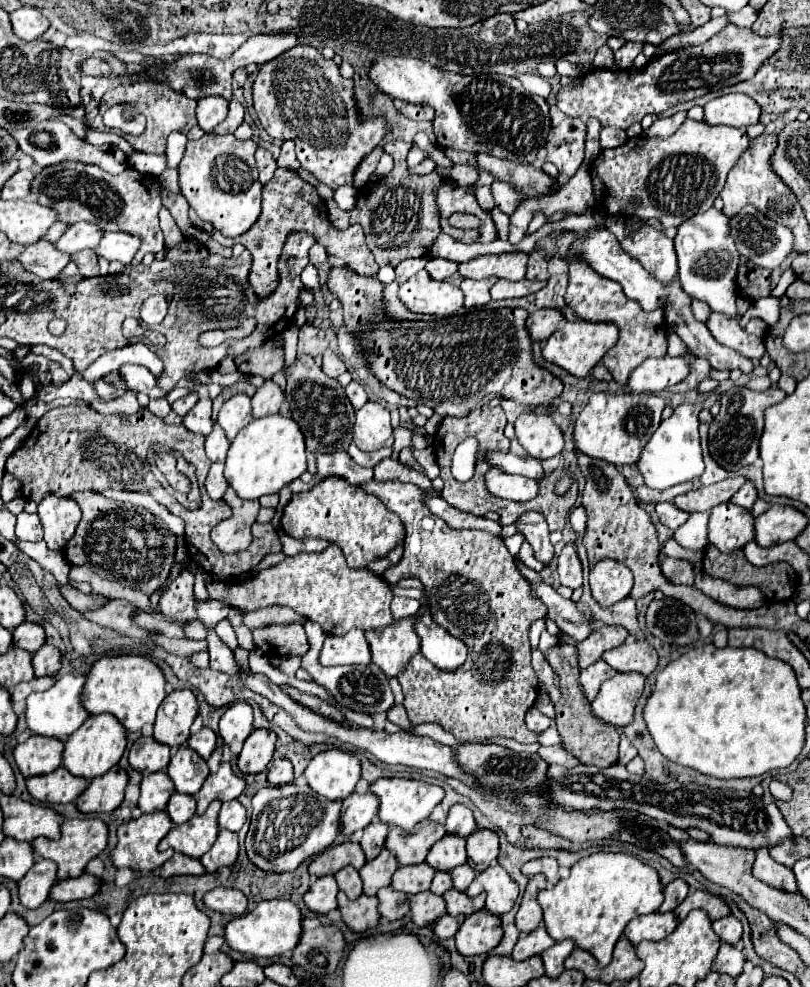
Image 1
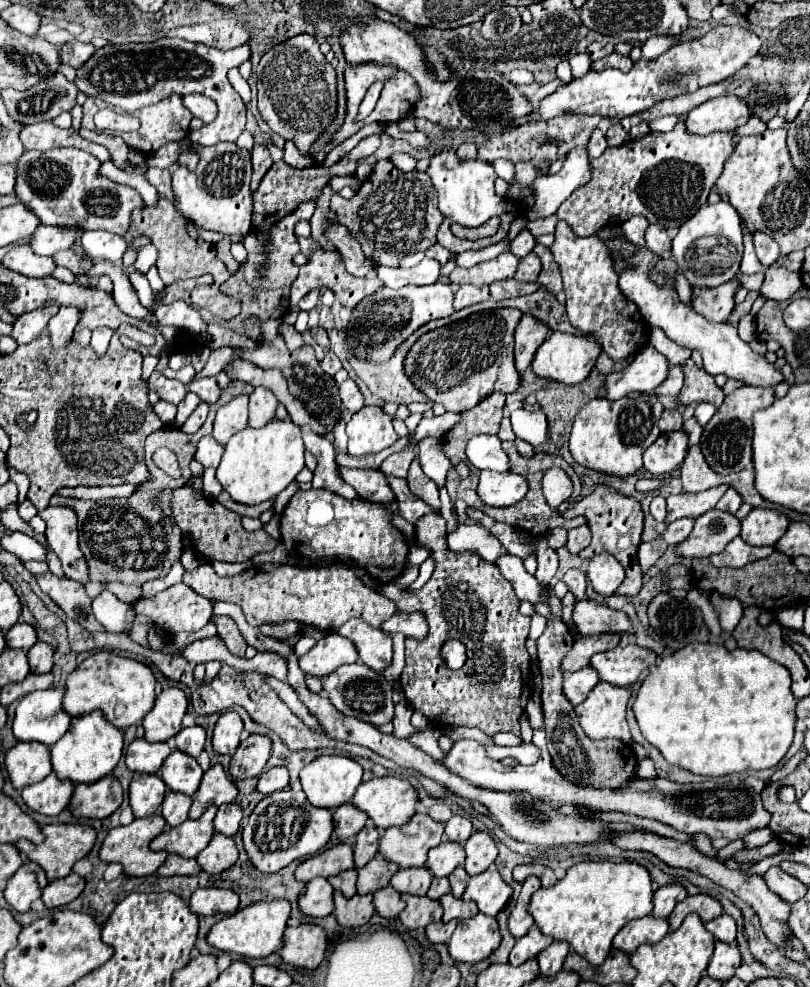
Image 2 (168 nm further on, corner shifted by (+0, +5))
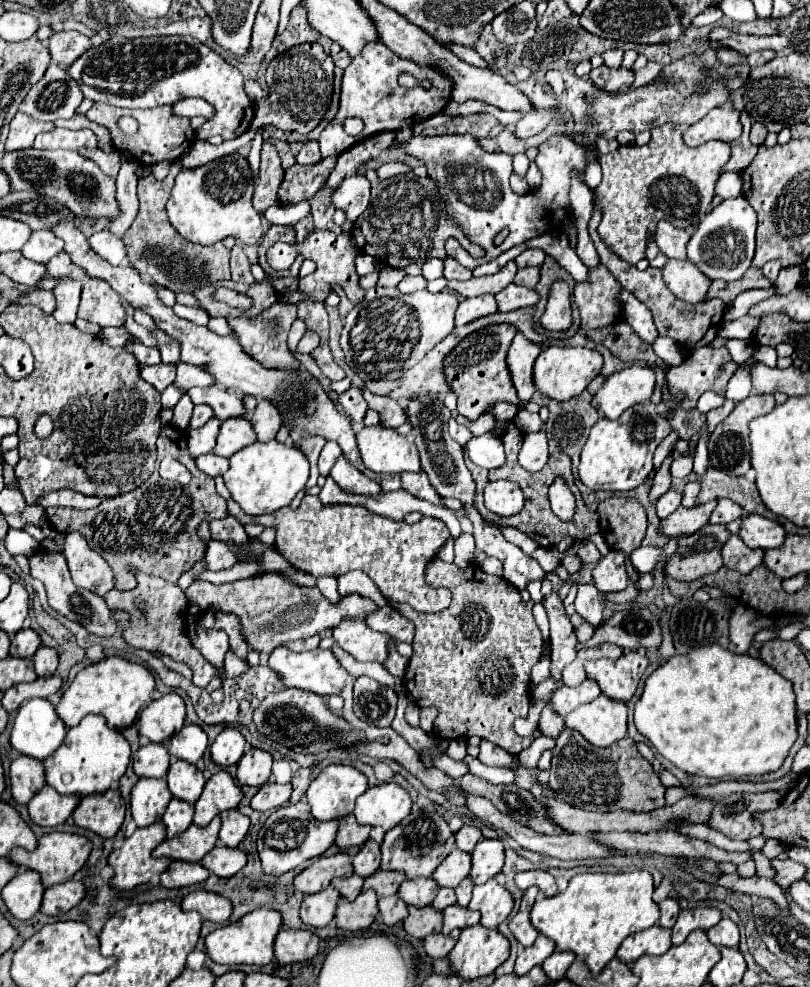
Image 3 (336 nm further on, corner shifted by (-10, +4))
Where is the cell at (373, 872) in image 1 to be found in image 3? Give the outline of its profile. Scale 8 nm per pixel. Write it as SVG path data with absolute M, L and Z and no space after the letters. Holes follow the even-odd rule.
M377 870L375 874L371 874L369 878L365 878L365 884L363 884L363 890L369 890L373 888L377 892L379 898L383 896L391 896L391 894L397 894L397 888L399 884L405 880L403 872L387 872L387 870Z

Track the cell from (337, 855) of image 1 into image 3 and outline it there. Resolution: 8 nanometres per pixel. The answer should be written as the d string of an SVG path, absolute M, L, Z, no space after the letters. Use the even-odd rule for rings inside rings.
M337 852L333 856L315 858L297 878L295 888L303 894L315 894L325 890L333 878L347 878L353 874L351 856L347 852Z

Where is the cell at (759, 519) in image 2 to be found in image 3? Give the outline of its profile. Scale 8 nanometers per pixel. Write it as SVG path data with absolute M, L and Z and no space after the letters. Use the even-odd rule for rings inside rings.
M749 514L743 524L741 524L741 540L749 546L749 548L779 548L785 540L785 528L777 522L777 520L769 520L765 516L755 516Z

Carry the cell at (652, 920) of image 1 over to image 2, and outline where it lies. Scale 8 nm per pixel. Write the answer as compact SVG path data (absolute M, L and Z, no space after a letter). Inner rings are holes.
M651 915L635 919L633 923L627 923L613 939L613 949L619 949L627 955L631 955L639 945L643 943L657 943L661 941L669 931L667 919L653 919Z

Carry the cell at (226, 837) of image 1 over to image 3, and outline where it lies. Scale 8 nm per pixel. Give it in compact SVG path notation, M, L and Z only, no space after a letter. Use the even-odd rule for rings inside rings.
M215 846L203 860L201 864L211 870L219 878L231 878L235 876L245 864L247 864L247 854L239 848L227 848L227 846Z

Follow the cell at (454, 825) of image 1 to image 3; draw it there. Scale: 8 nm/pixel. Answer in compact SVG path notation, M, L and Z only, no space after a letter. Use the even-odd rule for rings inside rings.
M465 824L465 826L455 834L455 844L457 844L457 848L463 850L463 852L473 852L475 844L479 842L479 838L481 838L481 830L479 830L477 826L473 826L473 824Z

